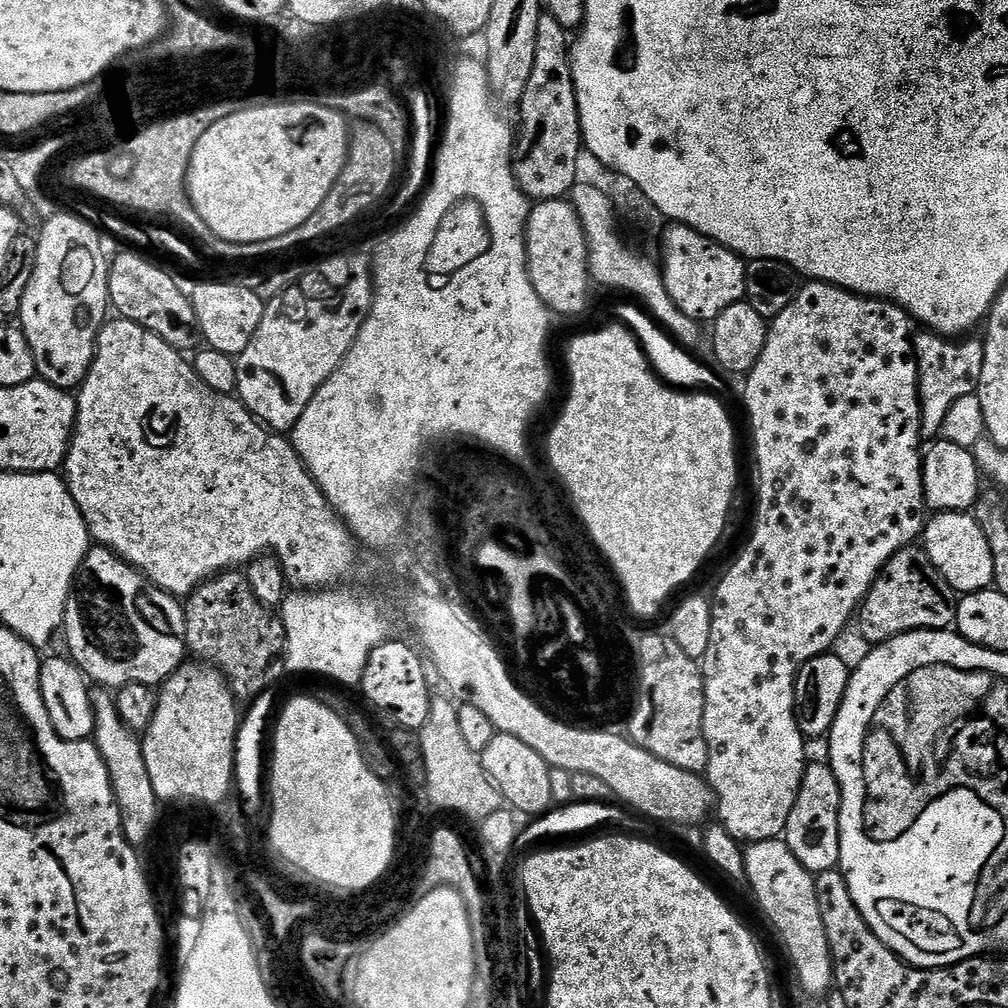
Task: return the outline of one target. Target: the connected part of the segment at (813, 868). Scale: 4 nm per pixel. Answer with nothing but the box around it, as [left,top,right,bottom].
[783,763,840,874]

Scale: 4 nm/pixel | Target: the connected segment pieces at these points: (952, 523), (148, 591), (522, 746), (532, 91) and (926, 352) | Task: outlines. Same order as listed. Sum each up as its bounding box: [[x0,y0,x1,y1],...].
[[922,512,994,594],[62,546,186,690],[479,732,554,818],[514,22,584,202],[912,330,983,437]]

